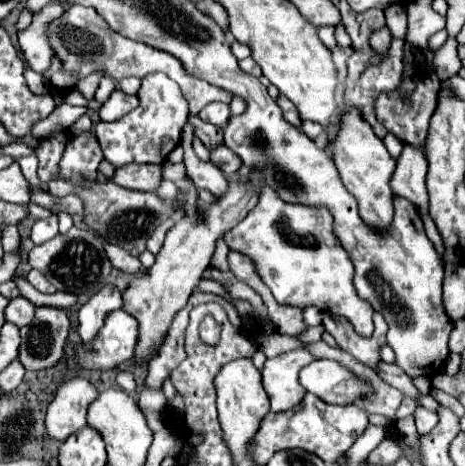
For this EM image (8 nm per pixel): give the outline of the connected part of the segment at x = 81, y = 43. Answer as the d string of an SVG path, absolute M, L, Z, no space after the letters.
M72 5L58 19L50 21L48 43L50 43L50 49L54 51L54 55L62 61L62 69L66 73L74 75L76 79L88 77L90 73L102 73L104 77L110 77L114 83L120 83L124 77L140 77L142 79L148 73L156 73L156 71L166 73L170 79L174 79L180 85L180 89L190 105L190 115L198 115L198 111L210 101L230 103L230 99L232 99L232 95L228 91L222 91L220 87L214 87L206 81L186 75L186 71L178 63L178 59L174 59L172 55L166 55L164 51L158 51L154 47L148 47L144 43L138 43L138 41L118 35L90 7Z

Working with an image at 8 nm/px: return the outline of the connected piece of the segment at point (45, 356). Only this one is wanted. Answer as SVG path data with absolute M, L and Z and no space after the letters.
M36 307L30 325L20 329L20 361L30 371L54 367L64 353L70 321L58 307Z

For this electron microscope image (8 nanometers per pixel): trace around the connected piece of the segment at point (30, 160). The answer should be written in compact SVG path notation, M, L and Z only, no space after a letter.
M28 155L28 157L20 157L18 159L18 165L22 167L22 173L24 173L24 177L26 177L26 181L30 183L30 185L36 185L36 187L40 187L40 189L44 189L42 187L42 183L40 183L40 179L38 179L38 157L36 155Z

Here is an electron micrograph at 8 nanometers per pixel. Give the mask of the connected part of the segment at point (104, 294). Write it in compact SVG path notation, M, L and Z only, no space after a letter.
M116 285L100 287L100 291L94 297L90 297L88 303L84 303L78 311L78 333L82 341L94 339L94 335L104 323L104 317L110 311L120 309L120 307L122 307L120 289Z

